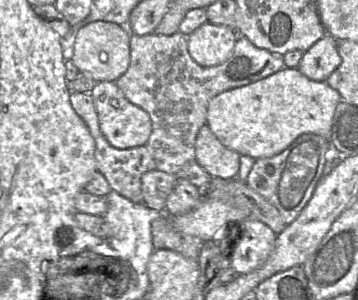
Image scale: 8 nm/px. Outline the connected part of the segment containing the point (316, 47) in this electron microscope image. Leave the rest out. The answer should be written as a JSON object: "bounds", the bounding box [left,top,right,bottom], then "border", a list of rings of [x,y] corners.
{"bounds":[298,34,342,82],"border":[[[325,34],[303,53],[298,70],[311,80],[325,82],[342,63],[337,43],[335,38]]]}

